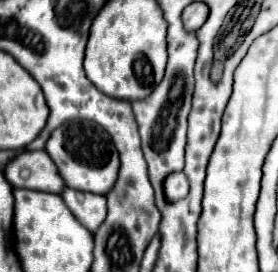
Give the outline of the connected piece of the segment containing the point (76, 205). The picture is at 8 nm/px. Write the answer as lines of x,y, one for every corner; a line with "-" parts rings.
65,188
61,192
61,198
63,198
65,206
71,210
71,214
89,232
95,232
103,224
103,218
107,216
105,196
91,194
91,192
79,192
79,190
73,190
73,188

